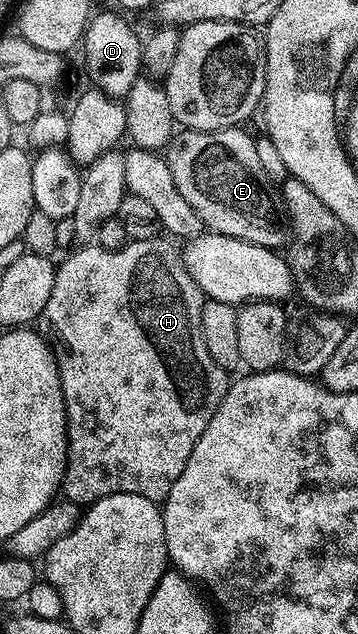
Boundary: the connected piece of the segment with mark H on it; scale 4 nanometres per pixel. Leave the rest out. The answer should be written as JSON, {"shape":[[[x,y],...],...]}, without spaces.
{"shape":[[[164,234],[145,240],[129,240],[120,248],[102,248],[92,242],[87,246],[80,246],[84,248],[77,247],[69,251],[65,255],[69,256],[56,264],[54,291],[50,293],[46,306],[42,306],[38,331],[47,340],[56,359],[68,423],[68,461],[64,471],[62,496],[77,506],[93,504],[110,494],[138,494],[142,498],[163,502],[170,494],[170,486],[178,482],[178,474],[182,474],[186,462],[190,462],[190,450],[194,450],[198,438],[202,438],[202,430],[210,426],[214,410],[218,410],[222,398],[228,393],[229,373],[224,372],[222,366],[214,362],[214,358],[210,358],[210,350],[206,350],[206,338],[202,338],[202,306],[206,299],[204,291],[184,265],[181,249],[175,248],[171,243],[175,244]]]}

